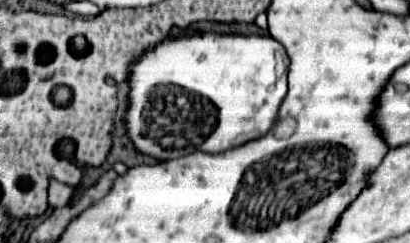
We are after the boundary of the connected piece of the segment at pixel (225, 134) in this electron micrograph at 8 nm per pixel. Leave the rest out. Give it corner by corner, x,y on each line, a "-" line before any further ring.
206,31
178,37
168,35
164,43
144,49
142,55
128,65
126,81
130,91
124,111
126,135
138,153
160,161
178,159
194,151
222,153
254,141
266,135
278,117
280,103
286,97
288,65
290,59
284,47
270,35

